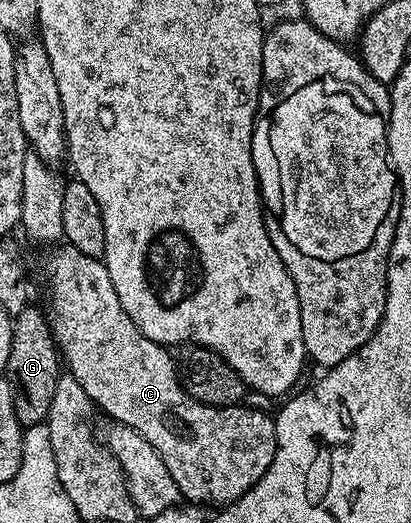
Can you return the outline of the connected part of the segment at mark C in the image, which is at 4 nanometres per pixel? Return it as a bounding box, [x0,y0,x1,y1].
[46,243,276,507]

